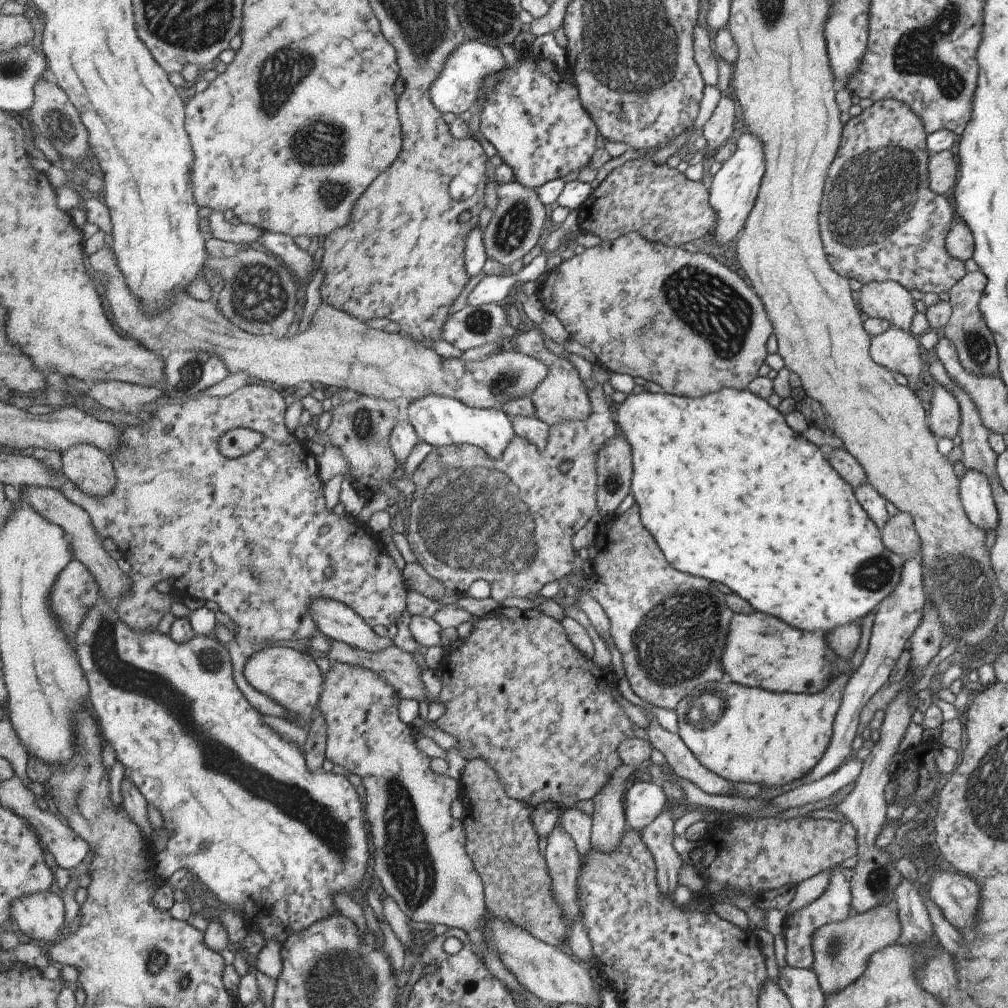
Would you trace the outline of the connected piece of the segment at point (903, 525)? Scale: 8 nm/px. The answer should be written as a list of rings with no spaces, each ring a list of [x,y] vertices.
[[[898,512],[889,517],[879,531],[881,542],[890,553],[903,557],[920,550],[919,537],[907,513]]]

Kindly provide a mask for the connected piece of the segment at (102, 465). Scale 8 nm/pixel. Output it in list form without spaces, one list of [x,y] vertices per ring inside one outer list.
[[[82,444],[62,454],[64,474],[83,492],[92,497],[112,493],[118,485],[113,458],[100,448]]]

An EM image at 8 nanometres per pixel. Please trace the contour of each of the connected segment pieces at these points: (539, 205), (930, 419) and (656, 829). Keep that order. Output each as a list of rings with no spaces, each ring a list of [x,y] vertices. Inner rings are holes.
[[[521,181],[499,184],[497,197],[498,207],[484,228],[484,243],[488,257],[507,267],[537,248],[537,242],[543,240],[550,230],[549,220],[553,218],[549,216],[549,208],[545,208],[538,190],[525,186]]]
[[[935,384],[933,386],[933,397],[926,422],[931,434],[934,434],[937,440],[939,438],[953,440],[958,435],[959,405],[954,396],[942,386]]]
[[[664,808],[650,825],[640,829],[642,841],[654,860],[658,891],[664,895],[673,894],[677,874],[684,863],[671,847],[671,839],[674,837],[673,821],[668,808]]]

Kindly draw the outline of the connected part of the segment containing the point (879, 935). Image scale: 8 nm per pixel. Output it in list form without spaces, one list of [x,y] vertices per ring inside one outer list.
[[[894,900],[891,902],[893,904],[876,904],[862,913],[851,912],[844,921],[821,925],[812,932],[812,969],[817,975],[821,992],[828,995],[829,992],[835,992],[837,988],[843,988],[845,984],[853,982],[863,972],[869,955],[898,940],[901,925],[896,903]]]

